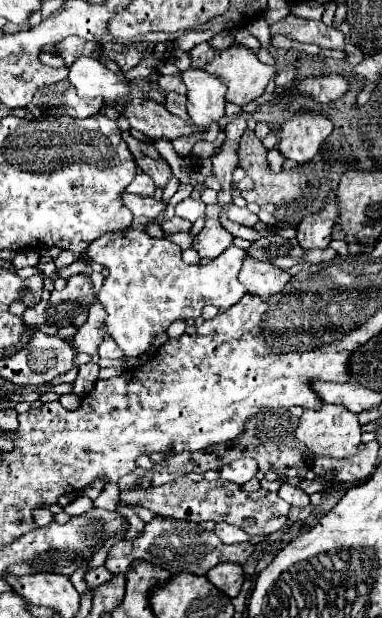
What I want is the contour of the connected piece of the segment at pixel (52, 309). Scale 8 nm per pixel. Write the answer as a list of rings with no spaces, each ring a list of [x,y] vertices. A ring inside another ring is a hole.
[[[75,273],[69,277],[61,291],[53,291],[49,301],[39,301],[33,309],[23,313],[23,321],[45,335],[57,335],[61,327],[73,323],[75,315],[81,315],[91,301],[91,277],[85,273]]]

